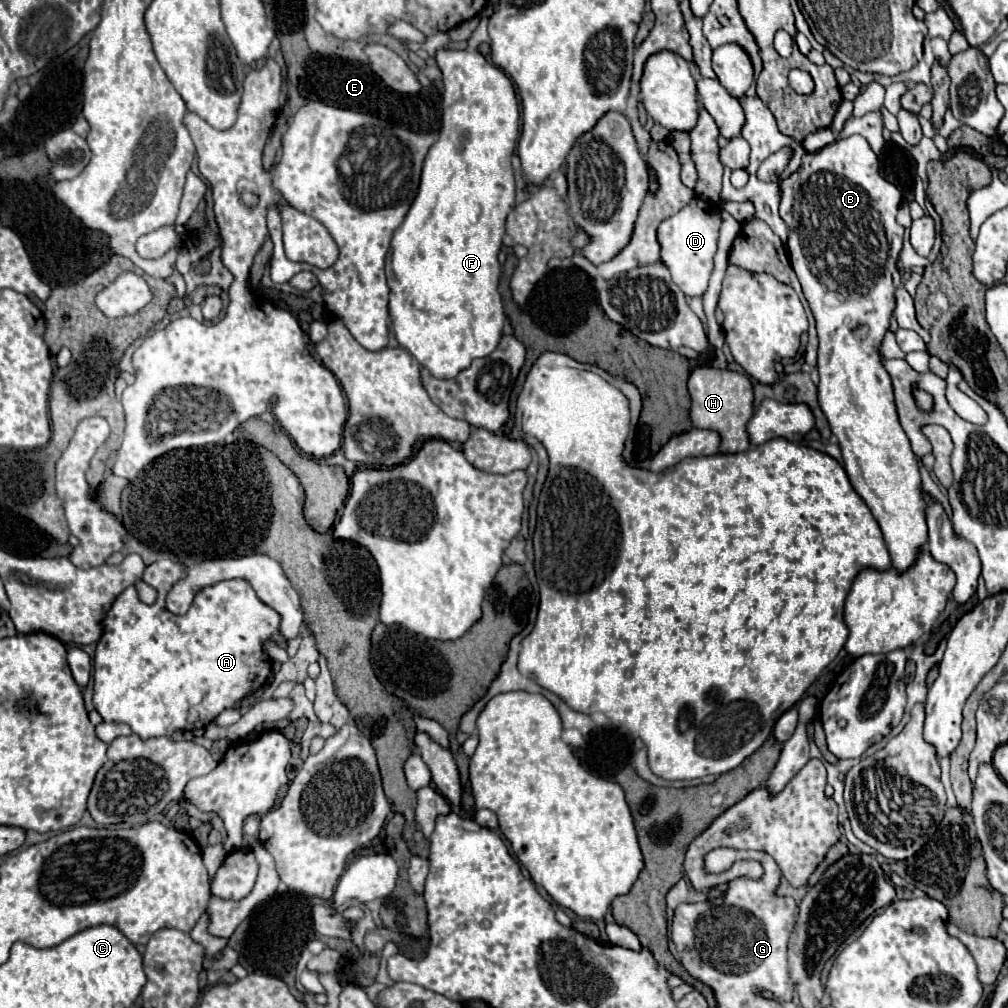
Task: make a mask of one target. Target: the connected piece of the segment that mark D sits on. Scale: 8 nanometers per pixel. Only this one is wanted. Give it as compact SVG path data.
M698 196L678 214L660 222L658 226L660 258L670 268L672 280L678 282L678 286L686 296L702 296L706 292L708 278L712 274L712 258L718 248L718 232L720 232L718 206Z

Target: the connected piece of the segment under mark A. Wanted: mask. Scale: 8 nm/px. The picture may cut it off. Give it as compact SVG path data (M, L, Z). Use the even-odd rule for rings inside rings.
M164 558L164 560L156 560L152 562L146 570L144 570L144 582L150 584L152 588L156 588L158 592L158 598L154 604L144 604L140 598L138 598L138 592L134 588L126 588L122 594L118 594L110 608L106 610L104 618L100 620L100 626L102 626L102 636L98 640L98 646L96 646L96 656L94 656L94 708L98 710L98 714L104 718L104 722L126 722L132 732L144 740L148 738L158 738L158 736L170 736L174 730L200 730L204 726L208 726L222 710L226 708L232 708L238 700L246 698L248 694L256 692L258 688L264 686L264 682L268 680L270 672L272 672L272 660L268 656L268 652L264 650L264 642L266 640L272 640L276 642L280 648L286 648L286 638L282 636L280 632L280 614L276 610L272 610L270 606L266 606L254 592L254 588L244 580L244 578L232 578L232 580L222 580L222 582L216 582L212 586L204 586L200 592L196 592L196 598L190 606L190 610L184 614L184 616L174 616L170 614L166 608L164 608L164 598L168 594L168 590L180 582L182 578L186 576L186 564L180 562L180 560L170 560L170 558Z

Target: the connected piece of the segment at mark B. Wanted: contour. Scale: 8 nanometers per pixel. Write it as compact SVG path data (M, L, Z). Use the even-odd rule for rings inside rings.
M848 136L846 140L834 140L826 144L818 152L806 152L802 156L802 166L788 178L780 180L778 186L782 194L780 216L788 226L786 246L790 262L816 318L820 342L818 402L830 422L832 434L840 442L850 484L878 520L894 568L898 572L904 572L916 560L918 550L924 546L928 538L928 526L924 518L926 502L920 484L918 462L910 450L908 436L898 422L892 382L880 354L880 344L890 328L890 318L896 308L896 288L892 282L892 272L896 270L904 240L904 228L896 222L902 194L894 184L880 176L878 158L862 136ZM862 322L870 326L870 332L866 338L856 338L852 334L852 328Z

